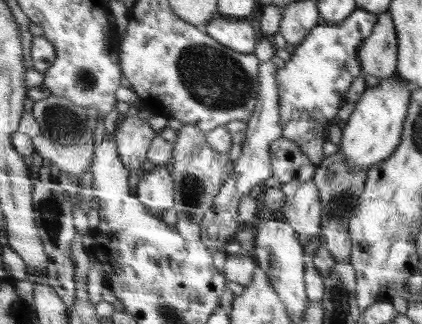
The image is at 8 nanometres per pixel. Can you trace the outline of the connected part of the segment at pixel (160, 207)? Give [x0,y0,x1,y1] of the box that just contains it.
[137,166,176,216]

